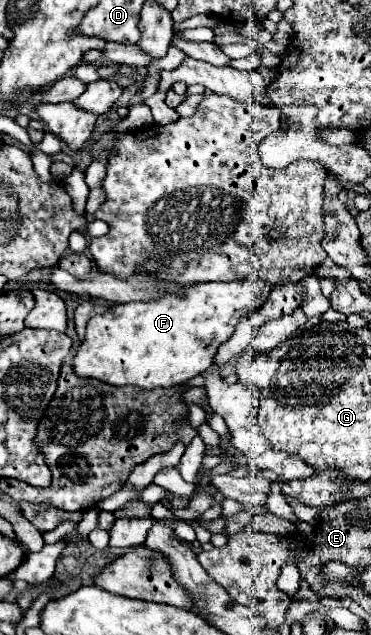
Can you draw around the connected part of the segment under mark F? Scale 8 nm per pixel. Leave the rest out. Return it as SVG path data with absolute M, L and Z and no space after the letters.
M233 281L195 283L187 297L115 305L87 323L85 341L73 357L73 371L79 377L99 379L113 387L157 389L187 383L211 367L219 345L235 333L239 319L255 307L259 309L265 299L265 283Z

